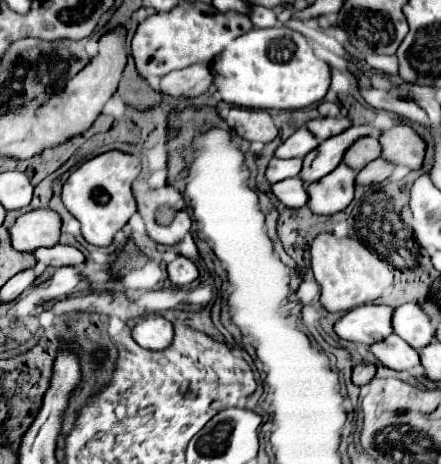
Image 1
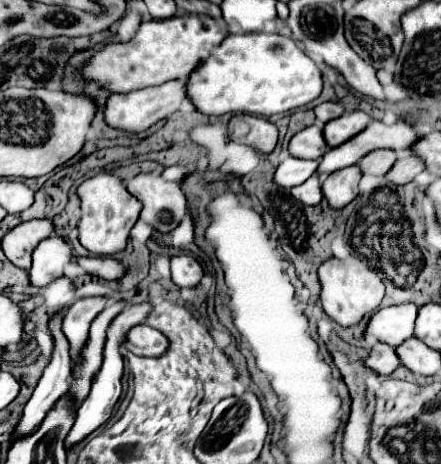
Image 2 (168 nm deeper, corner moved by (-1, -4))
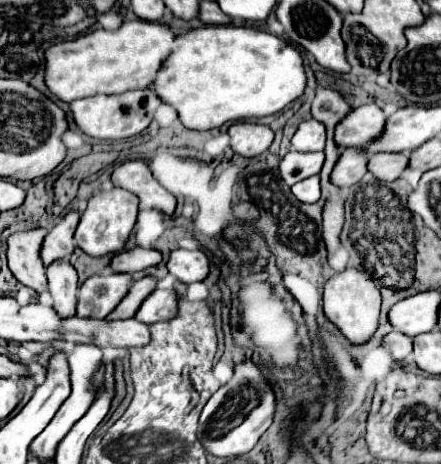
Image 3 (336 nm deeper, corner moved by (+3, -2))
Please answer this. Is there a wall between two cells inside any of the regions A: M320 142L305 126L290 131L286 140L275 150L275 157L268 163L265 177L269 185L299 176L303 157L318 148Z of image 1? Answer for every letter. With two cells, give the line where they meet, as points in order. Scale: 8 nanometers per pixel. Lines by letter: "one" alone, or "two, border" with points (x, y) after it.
A: two, border (275, 157), (289, 158), (299, 156), (302, 158)

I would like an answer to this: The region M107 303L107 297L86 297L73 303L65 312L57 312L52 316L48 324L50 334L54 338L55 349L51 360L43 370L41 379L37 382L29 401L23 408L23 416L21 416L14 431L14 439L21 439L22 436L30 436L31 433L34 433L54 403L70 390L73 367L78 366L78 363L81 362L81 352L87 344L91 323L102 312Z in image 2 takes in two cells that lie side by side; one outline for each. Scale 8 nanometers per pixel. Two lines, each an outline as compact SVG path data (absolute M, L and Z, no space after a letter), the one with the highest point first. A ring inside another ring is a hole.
M86 297L73 303L64 312L61 332L69 342L69 357L73 367L81 362L81 352L87 344L91 323L107 303L107 297Z
M57 312L48 323L51 331L50 334L54 338L55 349L51 360L46 364L45 370L43 370L41 379L37 382L37 386L35 386L29 401L25 408L23 408L23 416L21 416L19 424L15 428L14 439L21 439L22 436L30 436L31 433L34 433L35 429L39 428L39 424L42 424L44 417L50 412L54 403L70 390L73 366L69 357L69 342L61 332L62 317L64 317L64 312Z

